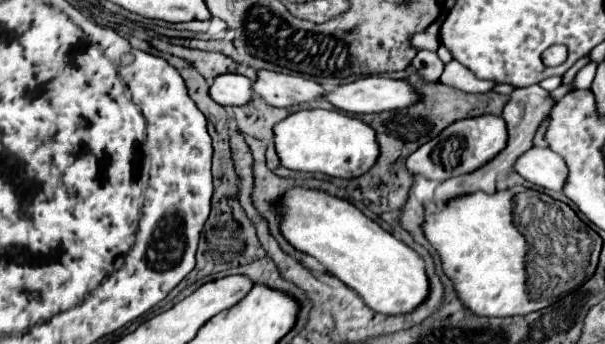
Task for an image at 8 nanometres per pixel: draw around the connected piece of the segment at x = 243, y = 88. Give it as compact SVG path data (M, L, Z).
M219 74L213 78L209 96L221 106L241 106L251 98L253 82L239 74Z

